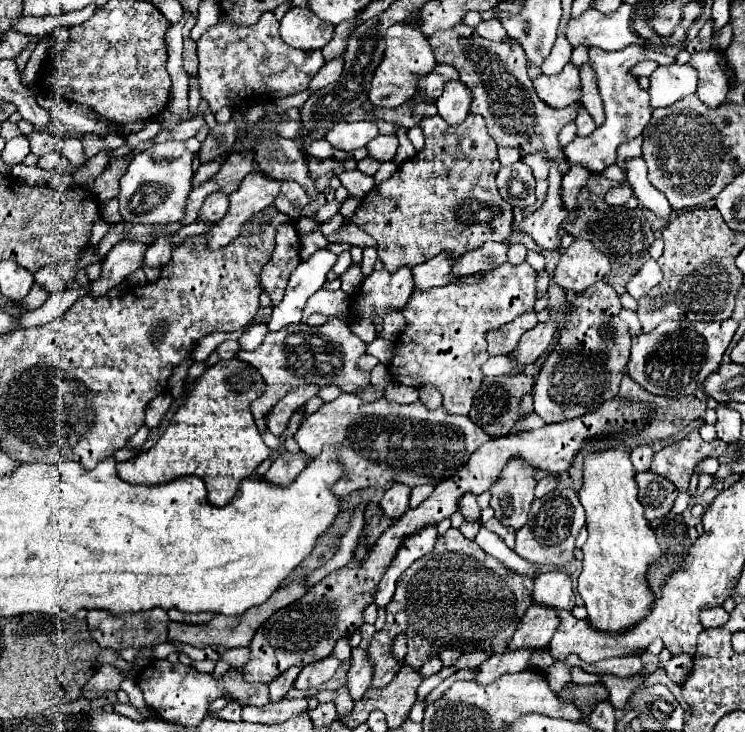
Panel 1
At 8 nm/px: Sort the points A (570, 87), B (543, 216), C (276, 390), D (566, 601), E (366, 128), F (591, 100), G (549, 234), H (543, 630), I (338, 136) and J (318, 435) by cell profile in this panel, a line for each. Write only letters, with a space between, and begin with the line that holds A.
A
B G
C
D
E I
F
H
J

